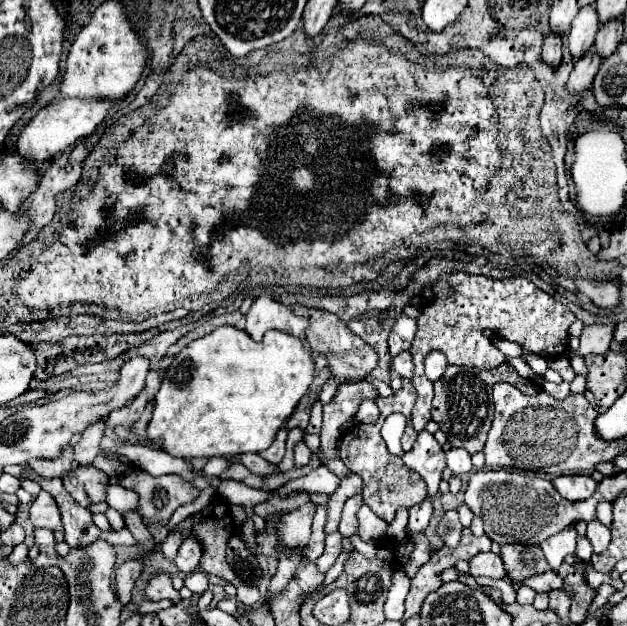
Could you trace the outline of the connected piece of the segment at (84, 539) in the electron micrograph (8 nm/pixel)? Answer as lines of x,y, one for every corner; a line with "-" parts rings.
32,469
26,473
26,479
34,479
42,485
44,491
48,491
54,501
58,503
60,507
60,515
62,515
62,525
64,525
64,533
66,533
66,543
70,547
88,547
92,545
96,539
104,539
108,543
116,543
120,545
124,543
126,546
136,545
136,540
128,531
128,529
122,529
122,531
112,531
112,533
104,533
100,531
94,521
92,521
92,511
80,507
72,495
68,495
68,491
64,489
62,481
60,479
40,479

